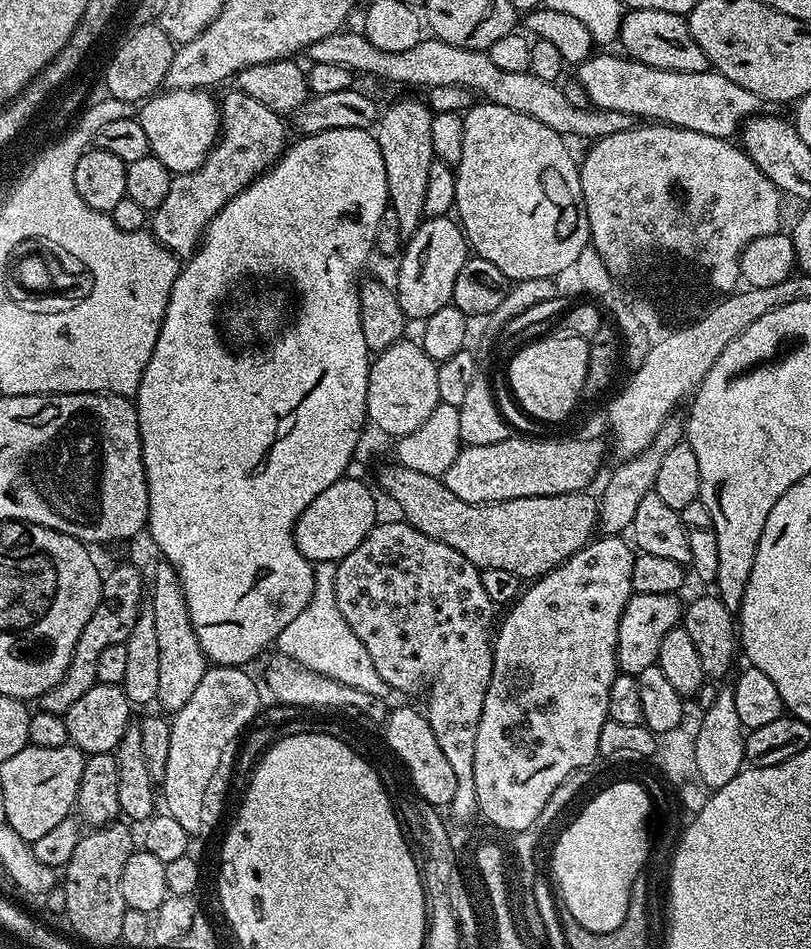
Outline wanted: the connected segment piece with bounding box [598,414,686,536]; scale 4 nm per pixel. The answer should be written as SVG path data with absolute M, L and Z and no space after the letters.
M679 415L669 416L667 422L660 427L654 442L642 454L632 456L630 459L617 463L617 468L612 477L608 480L608 485L604 488L604 493L599 493L598 503L600 505L599 531L606 536L619 536L627 533L634 522L634 514L638 511L638 506L642 503L642 498L653 491L658 478L658 469L662 467L662 458L666 458L666 450L673 446L678 446L685 439L686 424L683 419L679 420Z

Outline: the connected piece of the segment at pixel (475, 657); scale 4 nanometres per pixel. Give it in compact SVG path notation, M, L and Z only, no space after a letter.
M395 519L388 520L385 524L384 521L378 522L370 530L370 534L366 534L366 538L362 538L362 542L358 542L358 546L350 550L350 554L346 554L346 558L338 561L334 578L334 594L338 602L338 610L342 610L342 618L346 618L350 630L354 630L354 634L358 634L358 639L362 641L362 646L366 646L366 654L370 654L370 658L374 661L374 670L382 674L382 682L386 682L389 689L396 691L397 688L400 692L412 692L415 688L428 687L426 715L430 722L430 730L434 730L434 738L438 738L438 746L441 747L446 762L450 762L450 767L454 769L456 785L450 811L456 819L468 820L472 815L475 817L478 812L478 794L474 790L474 742L478 738L478 722L482 722L482 706L492 677L492 649L494 647L492 611L494 611L494 605L490 594L486 594L485 588L482 587L481 569L476 568L466 558L462 558L458 550L446 546L446 542L438 542L422 534L422 530L410 526L403 519Z

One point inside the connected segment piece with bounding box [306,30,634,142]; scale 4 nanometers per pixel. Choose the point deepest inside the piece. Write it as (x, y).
(430, 62)

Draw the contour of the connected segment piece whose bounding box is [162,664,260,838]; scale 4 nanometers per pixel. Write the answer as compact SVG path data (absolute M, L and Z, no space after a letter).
M218 664L208 667L206 674L202 674L202 682L198 682L197 689L190 696L190 702L186 702L171 717L170 755L166 760L166 774L162 781L162 804L186 829L189 838L196 838L199 832L205 831L204 802L207 787L225 763L224 755L228 747L236 739L235 744L241 739L242 733L259 712L260 692L248 670L231 664Z

